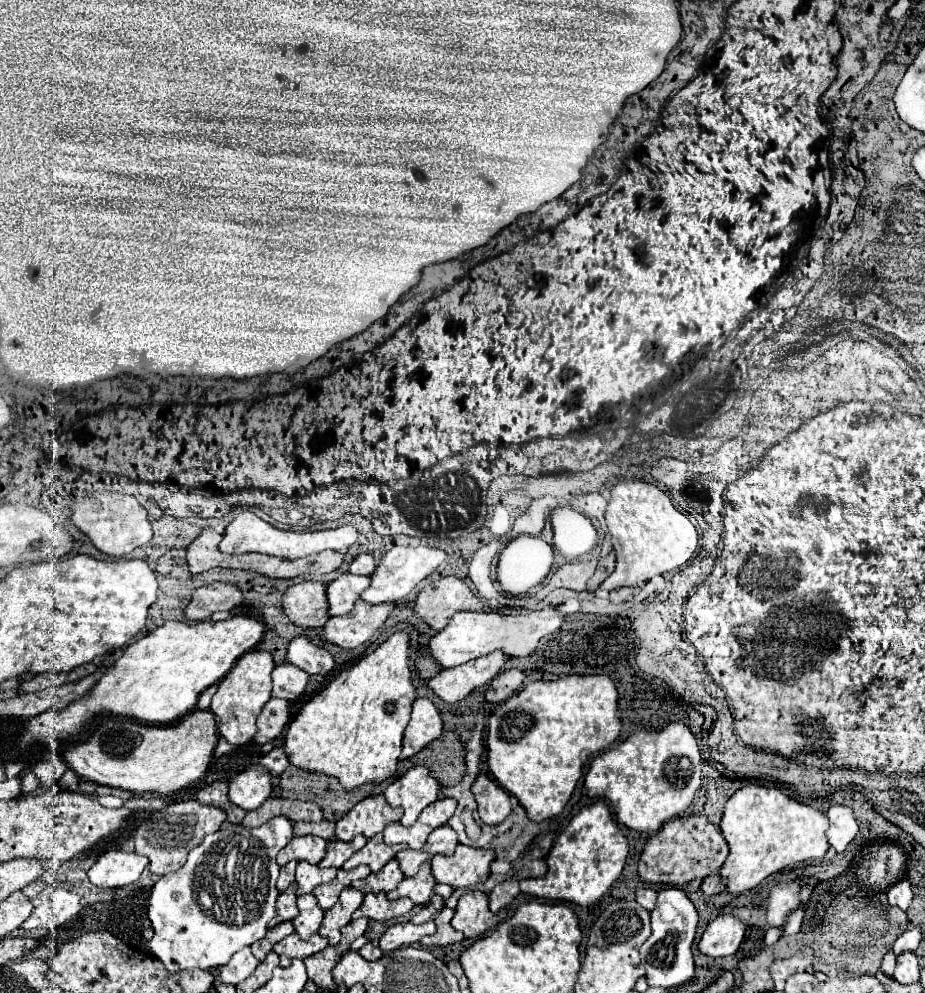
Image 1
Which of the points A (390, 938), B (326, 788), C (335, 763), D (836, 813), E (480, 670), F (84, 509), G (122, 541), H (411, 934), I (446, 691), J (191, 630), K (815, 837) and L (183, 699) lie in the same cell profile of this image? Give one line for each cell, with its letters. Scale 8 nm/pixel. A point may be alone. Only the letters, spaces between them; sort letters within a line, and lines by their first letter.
A H
B
C
D
E I
F G
J L
K

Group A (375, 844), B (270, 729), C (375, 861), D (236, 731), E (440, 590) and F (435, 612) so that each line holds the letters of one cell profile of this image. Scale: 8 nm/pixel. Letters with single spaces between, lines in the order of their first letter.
A C
B
D
E F

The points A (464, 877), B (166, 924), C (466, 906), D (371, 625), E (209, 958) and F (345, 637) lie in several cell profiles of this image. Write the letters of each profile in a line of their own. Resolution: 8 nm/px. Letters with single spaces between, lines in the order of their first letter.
A
B E
C
D F

